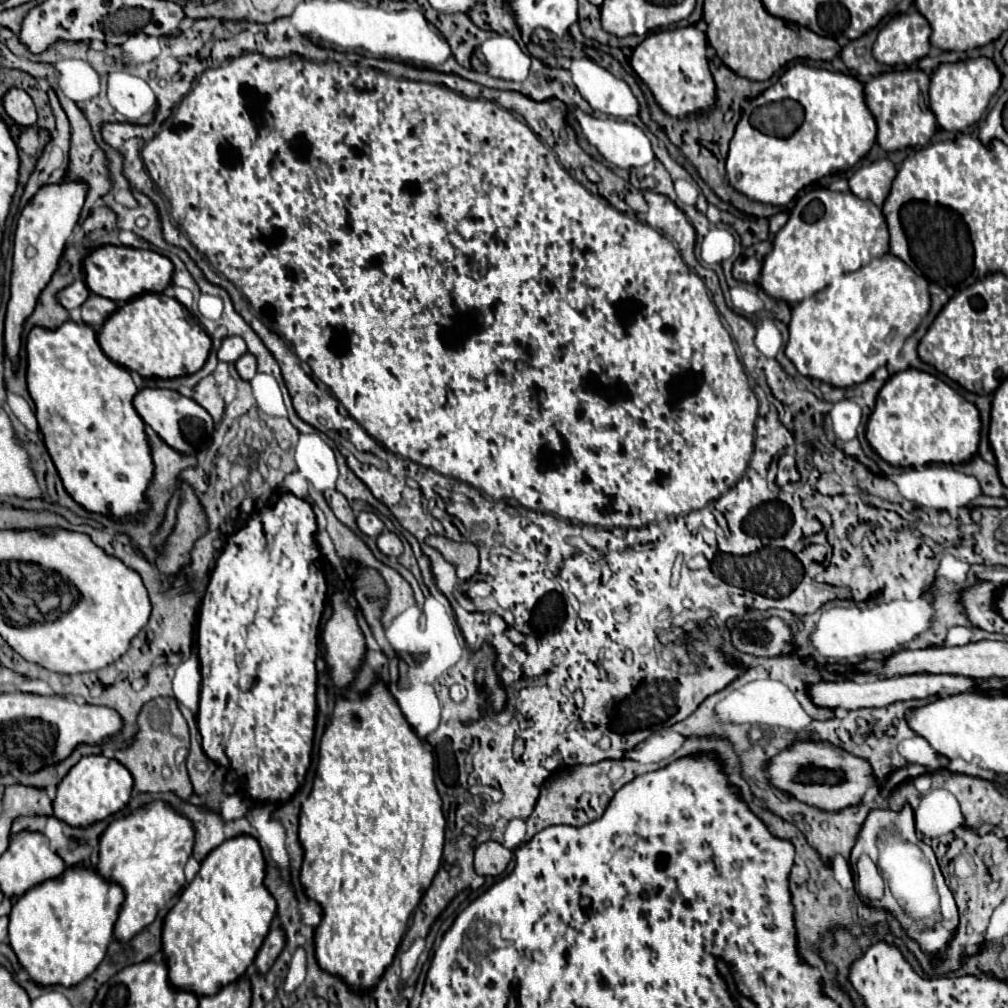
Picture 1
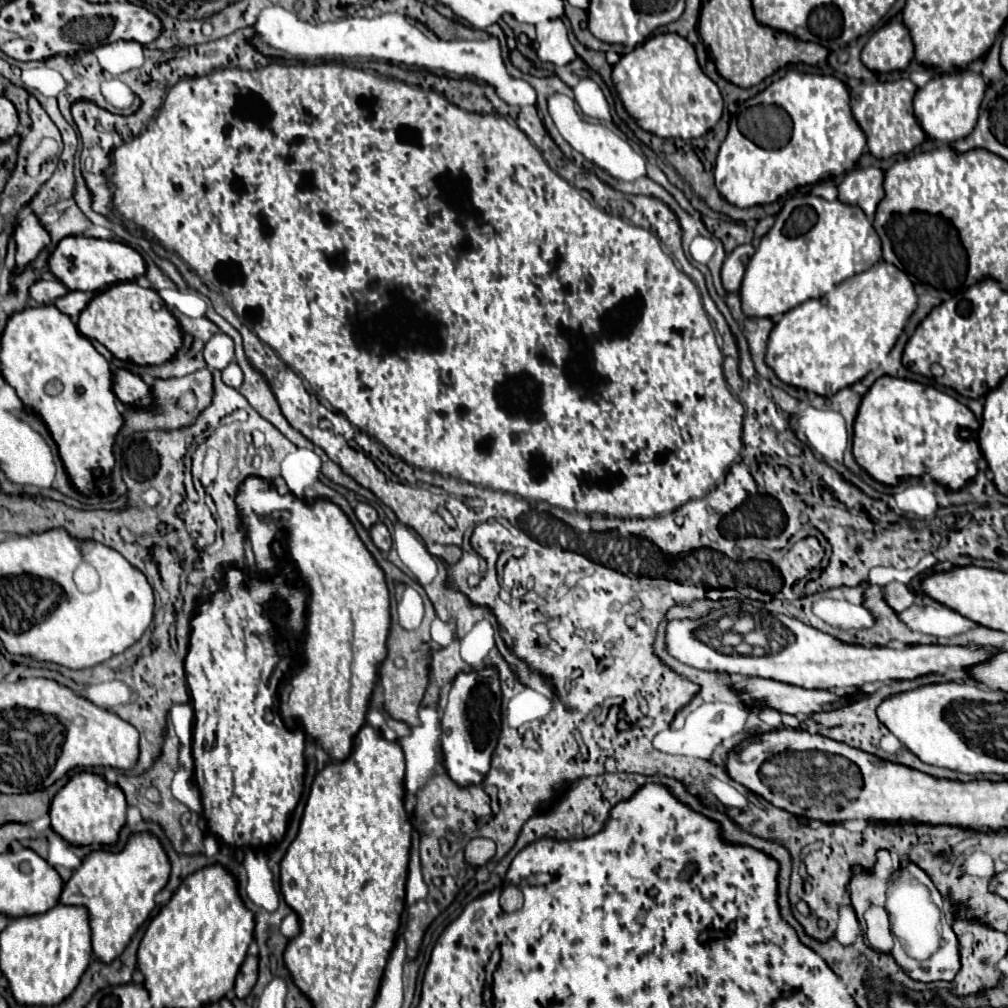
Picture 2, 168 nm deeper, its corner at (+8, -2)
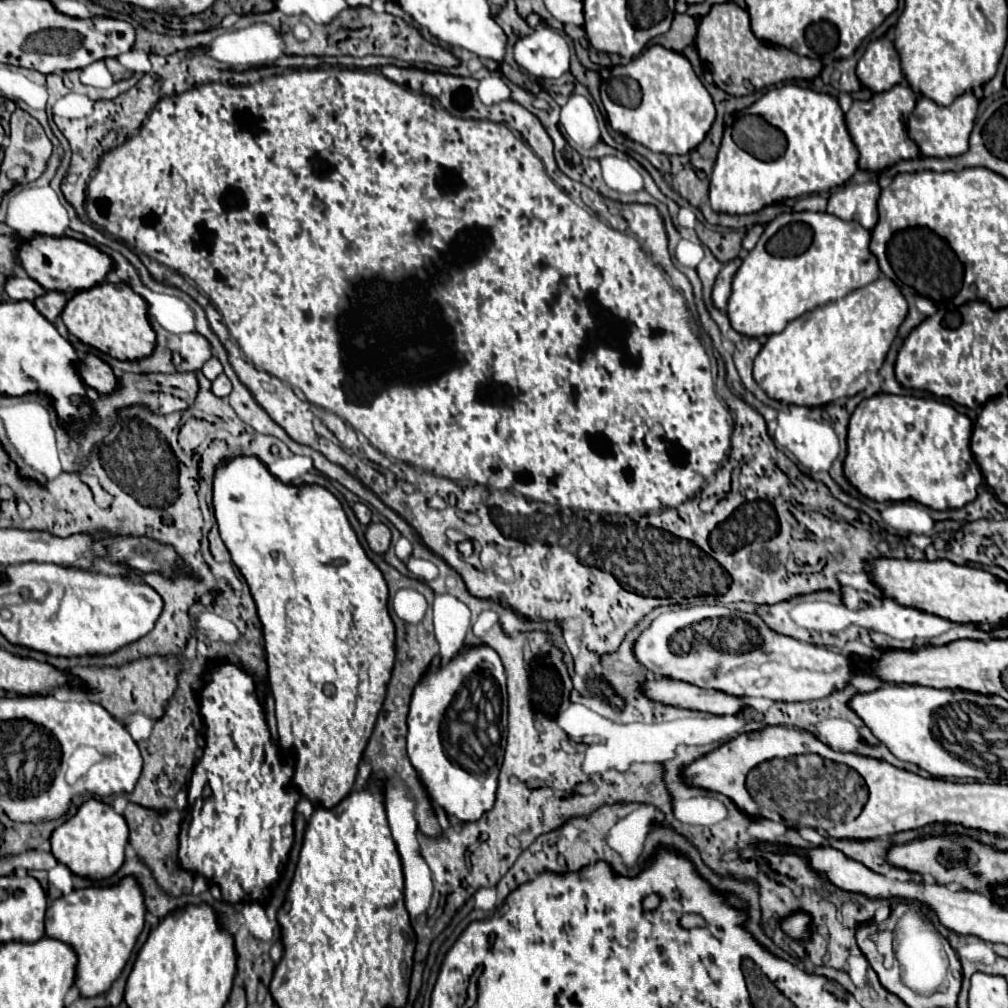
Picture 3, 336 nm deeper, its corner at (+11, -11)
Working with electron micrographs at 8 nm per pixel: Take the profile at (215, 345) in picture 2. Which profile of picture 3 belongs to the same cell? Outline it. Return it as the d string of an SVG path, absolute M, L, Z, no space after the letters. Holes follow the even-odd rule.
M213 356L213 358L209 358L205 364L203 364L203 368L201 368L201 372L203 372L203 376L205 378L209 378L209 380L215 380L221 372L223 372L223 366L221 366L221 362Z

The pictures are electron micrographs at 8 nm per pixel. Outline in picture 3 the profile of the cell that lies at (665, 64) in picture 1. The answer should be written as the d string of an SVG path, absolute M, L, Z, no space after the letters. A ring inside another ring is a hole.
M649 46L641 56L633 58L625 66L615 66L611 72L613 76L631 76L643 90L641 104L637 108L625 108L611 102L607 84L602 84L601 100L607 110L607 120L615 132L663 154L687 154L703 142L715 120L715 106L707 88L701 84L683 54L663 46Z

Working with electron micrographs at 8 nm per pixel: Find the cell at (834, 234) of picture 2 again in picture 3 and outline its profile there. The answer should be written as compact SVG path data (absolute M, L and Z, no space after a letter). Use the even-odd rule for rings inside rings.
M785 212L777 216L765 226L757 246L747 254L733 278L727 306L727 316L733 330L747 338L771 336L781 332L791 320L803 316L805 312L871 284L879 278L879 264L869 250L869 242L871 232L861 224L841 220L827 212Z

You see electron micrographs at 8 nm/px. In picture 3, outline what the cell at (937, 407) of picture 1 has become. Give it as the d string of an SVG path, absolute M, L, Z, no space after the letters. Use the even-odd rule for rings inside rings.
M875 394L861 400L851 416L843 474L865 498L875 502L915 500L933 510L963 508L977 498L977 488L983 482L981 470L969 450L971 430L973 424L965 414L959 414L953 406L933 398Z

